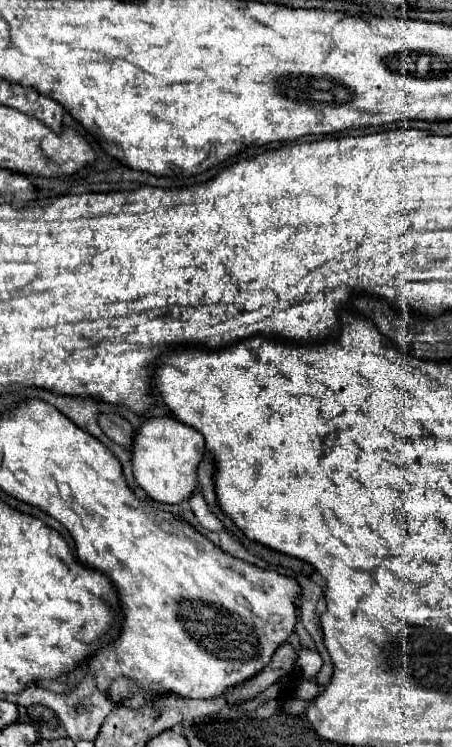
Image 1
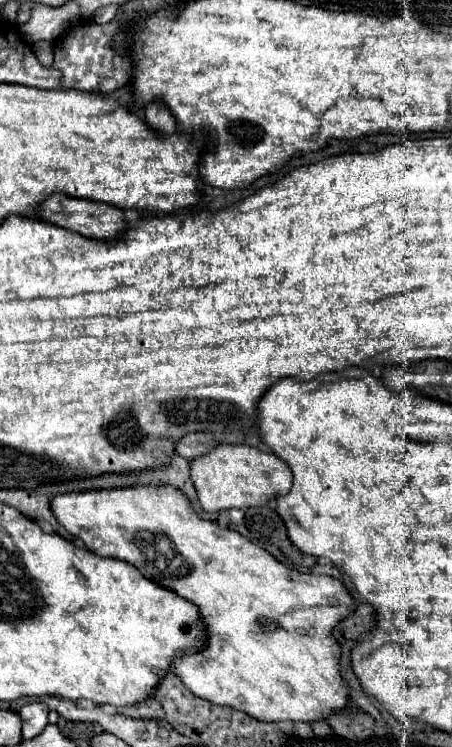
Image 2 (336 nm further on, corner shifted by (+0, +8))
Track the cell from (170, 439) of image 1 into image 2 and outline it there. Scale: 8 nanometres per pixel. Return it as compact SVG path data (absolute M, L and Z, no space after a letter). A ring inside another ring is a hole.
M220 444L210 454L190 462L192 480L196 482L198 500L206 512L222 512L232 508L260 508L278 496L286 494L292 486L292 472L276 454L244 446Z

